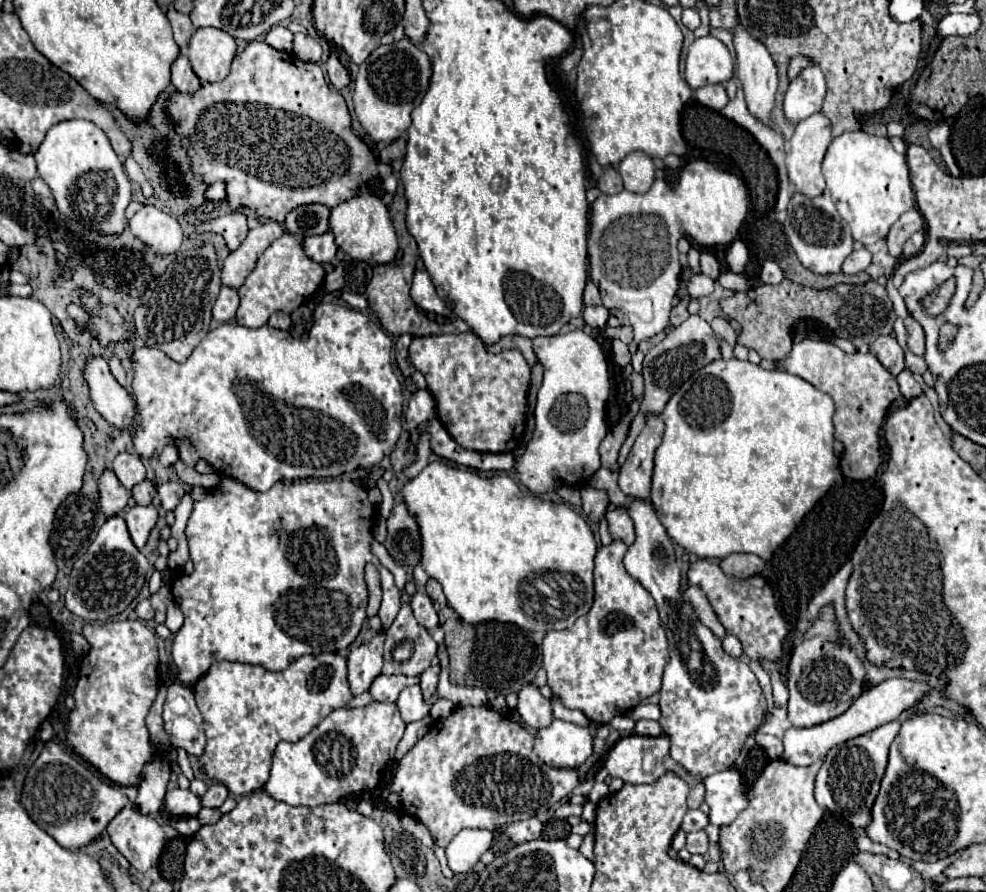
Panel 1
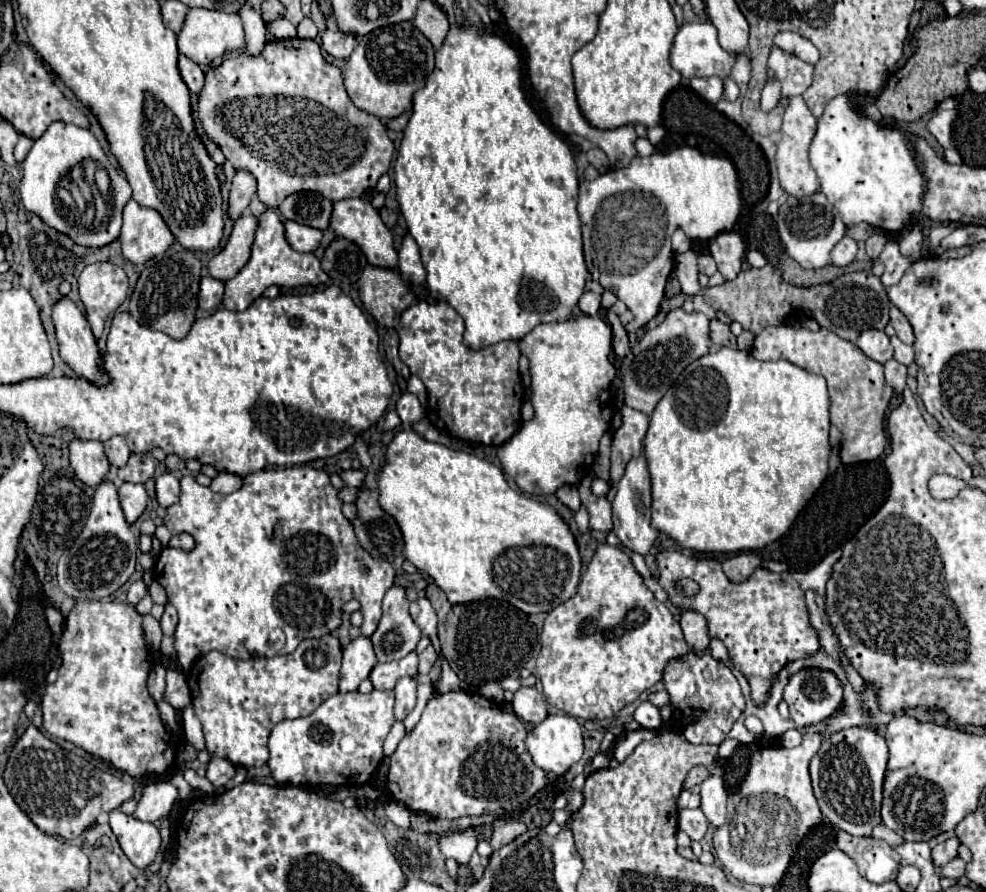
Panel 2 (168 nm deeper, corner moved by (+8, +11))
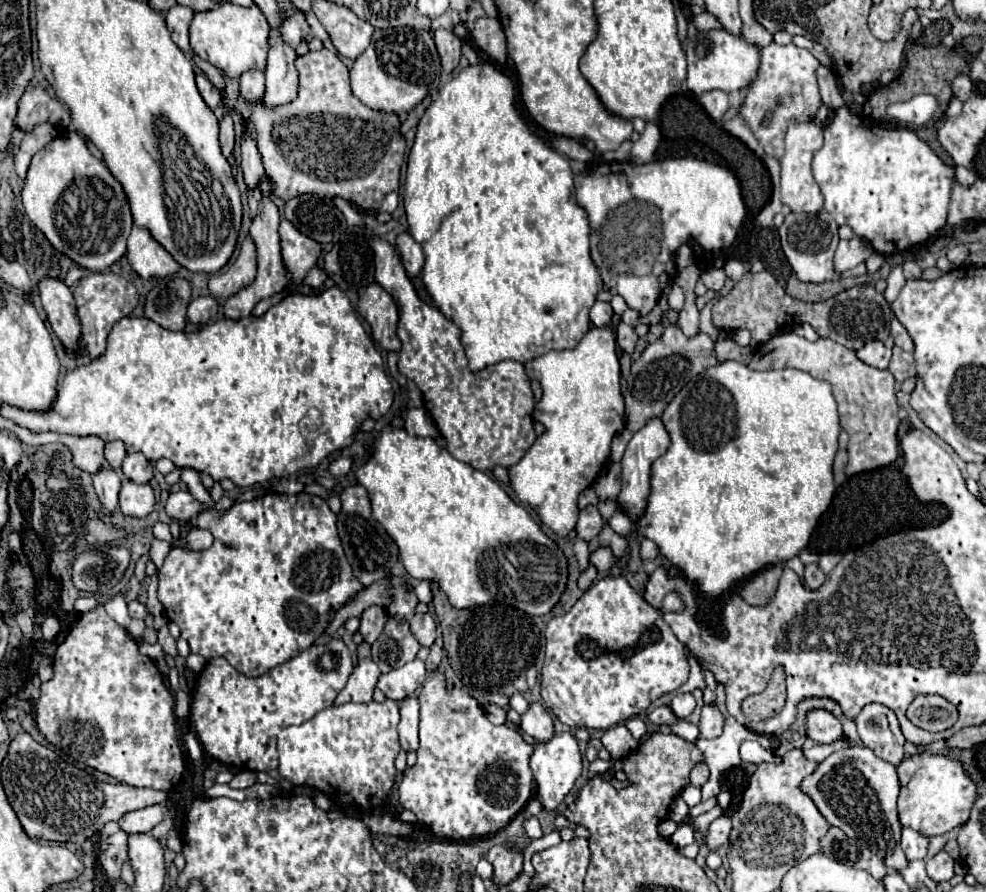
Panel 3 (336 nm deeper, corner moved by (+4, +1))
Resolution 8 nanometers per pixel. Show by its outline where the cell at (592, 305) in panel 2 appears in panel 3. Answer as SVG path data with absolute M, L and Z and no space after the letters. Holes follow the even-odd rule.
M597 301L597 303L591 307L591 311L589 311L589 319L591 319L591 323L593 323L595 327L605 327L605 325L609 325L611 317L613 317L613 309L611 309L609 303Z

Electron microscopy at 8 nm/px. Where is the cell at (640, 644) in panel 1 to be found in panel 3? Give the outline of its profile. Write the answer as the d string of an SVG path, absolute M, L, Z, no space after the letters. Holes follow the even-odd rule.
M617 575L617 577L603 577L599 581L595 581L585 593L583 597L571 607L569 613L561 615L561 617L553 617L545 629L545 639L547 639L547 645L545 645L545 663L543 663L543 669L541 669L541 697L543 701L547 703L547 707L559 717L561 723L569 725L569 727L587 727L587 729L609 729L613 725L619 725L619 723L625 723L629 721L631 717L637 717L639 713L643 713L653 701L657 701L659 697L663 697L665 693L671 693L675 689L679 689L687 677L689 677L689 663L687 663L687 653L685 653L685 645L677 641L677 637L673 635L673 631L669 629L669 625L663 621L663 613L653 609L641 593L637 593L629 581L623 577L623 575Z

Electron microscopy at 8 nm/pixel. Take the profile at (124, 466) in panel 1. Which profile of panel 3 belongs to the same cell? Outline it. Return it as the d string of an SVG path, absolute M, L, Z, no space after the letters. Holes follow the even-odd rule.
M111 441L111 443L105 445L105 459L115 471L121 469L125 455L127 455L127 451L125 451L125 445L121 441Z

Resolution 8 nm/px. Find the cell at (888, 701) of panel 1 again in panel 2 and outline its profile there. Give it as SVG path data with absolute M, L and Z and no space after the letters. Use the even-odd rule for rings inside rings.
M789 729L789 731L785 731L785 733L779 737L779 741L781 741L783 747L797 747L797 745L801 743L801 739L803 739L803 735L801 735L797 729Z

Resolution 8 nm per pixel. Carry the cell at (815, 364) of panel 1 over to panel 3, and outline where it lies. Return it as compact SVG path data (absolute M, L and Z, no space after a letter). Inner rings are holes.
M779 333L767 343L763 343L751 363L751 369L765 371L765 369L801 369L813 375L815 379L829 381L833 387L833 395L837 397L839 405L839 419L841 427L849 433L849 463L845 467L847 475L871 471L883 465L889 465L899 455L899 441L897 441L897 427L899 427L899 405L893 391L893 375L889 371L881 371L863 363L853 349L847 349L831 339L817 339L815 343L799 337L795 333Z

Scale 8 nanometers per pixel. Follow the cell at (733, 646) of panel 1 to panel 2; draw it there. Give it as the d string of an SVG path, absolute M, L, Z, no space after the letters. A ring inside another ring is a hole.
M713 639L709 647L711 647L711 655L713 655L713 659L717 659L719 663L727 663L729 655L727 655L727 649L725 649L725 645L723 645L719 639Z

